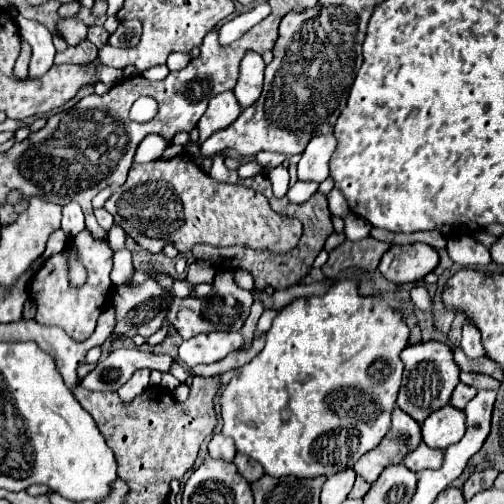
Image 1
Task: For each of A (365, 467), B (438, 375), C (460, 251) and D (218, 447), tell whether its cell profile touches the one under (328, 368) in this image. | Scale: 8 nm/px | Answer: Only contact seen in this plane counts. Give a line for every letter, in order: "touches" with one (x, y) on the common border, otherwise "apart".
A: touches (380, 440)
B: touches (402, 374)
C: apart
D: touches (232, 440)

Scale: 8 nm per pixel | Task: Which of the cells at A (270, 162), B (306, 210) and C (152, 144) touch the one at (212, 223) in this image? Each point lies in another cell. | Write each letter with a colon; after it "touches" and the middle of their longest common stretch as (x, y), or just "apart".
A: apart
B: touches (270, 207)
C: touches (147, 162)

